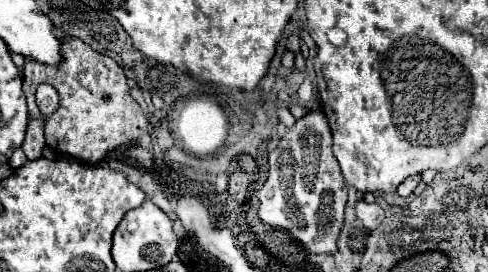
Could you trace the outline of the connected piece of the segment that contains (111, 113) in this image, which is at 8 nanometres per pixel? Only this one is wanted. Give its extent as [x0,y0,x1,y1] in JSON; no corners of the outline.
[23,34,161,164]

